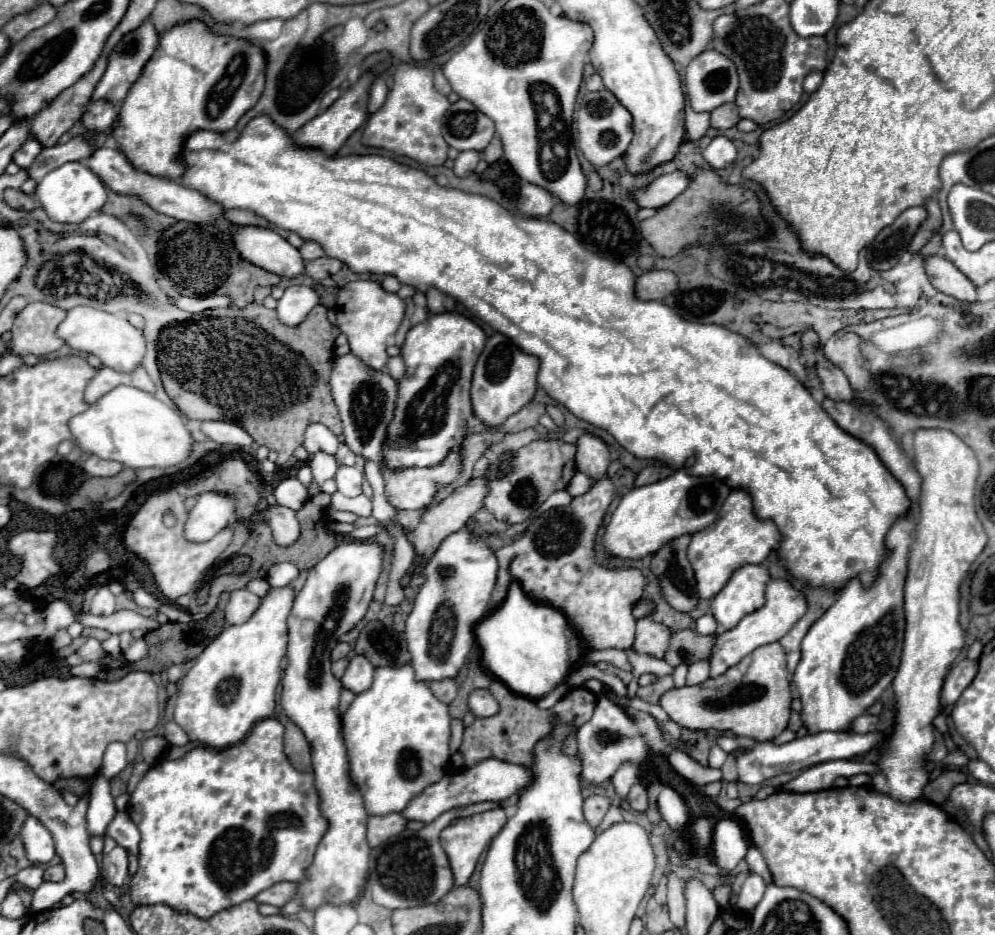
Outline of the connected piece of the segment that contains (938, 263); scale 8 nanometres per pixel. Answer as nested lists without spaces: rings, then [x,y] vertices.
[[[926,256],[924,270],[932,286],[962,302],[976,302],[976,286],[946,258]]]

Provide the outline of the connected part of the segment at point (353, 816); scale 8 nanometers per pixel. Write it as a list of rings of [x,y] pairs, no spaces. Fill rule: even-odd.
[[[372,540],[364,542],[344,542],[338,544],[324,560],[320,560],[314,568],[308,572],[308,580],[304,588],[298,592],[290,618],[288,618],[288,668],[282,678],[282,694],[280,694],[280,706],[284,714],[306,734],[306,740],[310,742],[312,750],[312,768],[314,768],[314,786],[320,796],[320,812],[328,820],[328,830],[324,838],[318,844],[314,862],[306,870],[304,882],[300,882],[300,890],[296,898],[302,902],[306,910],[316,910],[318,906],[330,902],[330,904],[352,904],[368,876],[368,858],[370,858],[370,846],[366,842],[366,820],[368,814],[364,810],[362,796],[358,788],[354,786],[350,774],[348,774],[348,754],[346,754],[346,744],[342,738],[342,724],[340,724],[340,714],[336,710],[338,700],[340,700],[340,690],[342,682],[332,676],[330,672],[330,650],[336,646],[338,638],[344,636],[348,630],[352,630],[362,616],[368,610],[368,604],[372,602],[374,586],[376,580],[382,572],[382,558],[384,558],[384,546]]]

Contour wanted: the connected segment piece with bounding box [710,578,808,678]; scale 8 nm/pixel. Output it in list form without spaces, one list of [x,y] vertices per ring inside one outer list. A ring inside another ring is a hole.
[[[772,578],[766,586],[766,604],[760,610],[748,614],[736,628],[726,630],[716,638],[716,644],[712,648],[712,658],[710,658],[710,676],[716,678],[724,674],[730,666],[738,664],[744,656],[754,652],[758,646],[778,642],[806,614],[806,608],[808,608],[806,596],[800,590],[796,590],[784,578]]]

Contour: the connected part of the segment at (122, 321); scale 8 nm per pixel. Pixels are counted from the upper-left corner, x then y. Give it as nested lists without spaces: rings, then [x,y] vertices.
[[[74,306],[66,312],[66,318],[58,326],[58,338],[64,340],[74,352],[94,354],[102,360],[104,366],[114,368],[118,372],[132,372],[140,366],[146,350],[144,336],[138,328],[134,328],[124,316],[110,314],[92,306]]]

